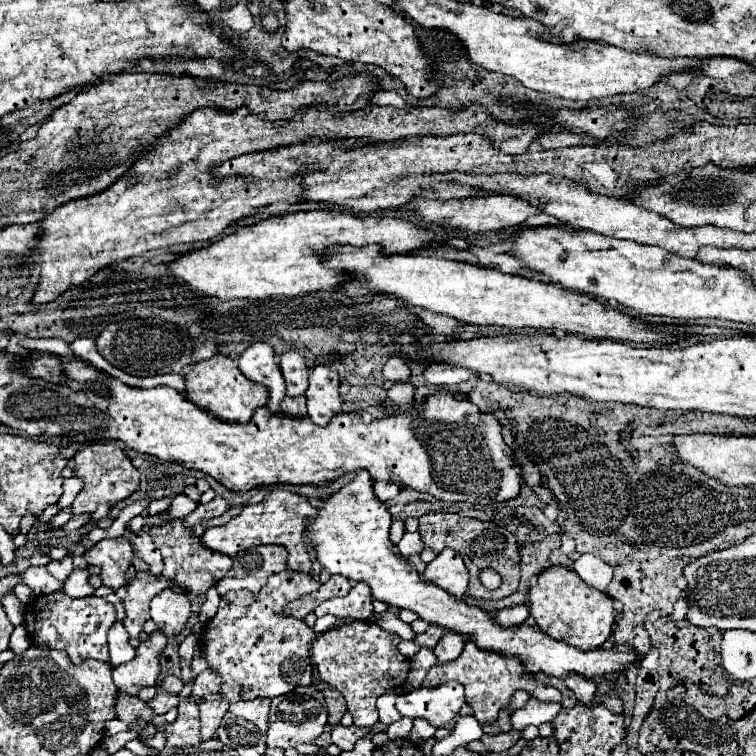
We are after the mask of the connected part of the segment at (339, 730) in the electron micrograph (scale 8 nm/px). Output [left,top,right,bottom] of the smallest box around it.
[331,725,369,751]

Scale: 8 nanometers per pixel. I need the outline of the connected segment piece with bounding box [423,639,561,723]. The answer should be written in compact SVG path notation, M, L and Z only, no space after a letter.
M467 639L461 657L449 661L449 663L437 663L427 673L423 685L435 687L435 685L449 681L449 679L455 679L465 687L467 703L473 707L479 723L493 723L497 719L497 713L505 705L509 705L509 701L517 689L525 689L531 697L535 697L539 701L561 701L561 691L557 691L555 687L541 685L531 673L525 673L525 667L521 667L519 657L505 657L503 653L497 653L497 651L479 649L473 643L473 639Z

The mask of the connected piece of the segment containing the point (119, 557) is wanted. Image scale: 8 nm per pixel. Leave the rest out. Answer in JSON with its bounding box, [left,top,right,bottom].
[81,537,133,589]

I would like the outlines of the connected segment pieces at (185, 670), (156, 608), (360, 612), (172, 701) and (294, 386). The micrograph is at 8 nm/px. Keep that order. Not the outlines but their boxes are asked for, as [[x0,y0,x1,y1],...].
[[179,634,197,683],[151,588,191,637],[315,583,373,619],[149,689,179,715],[281,351,309,397]]

